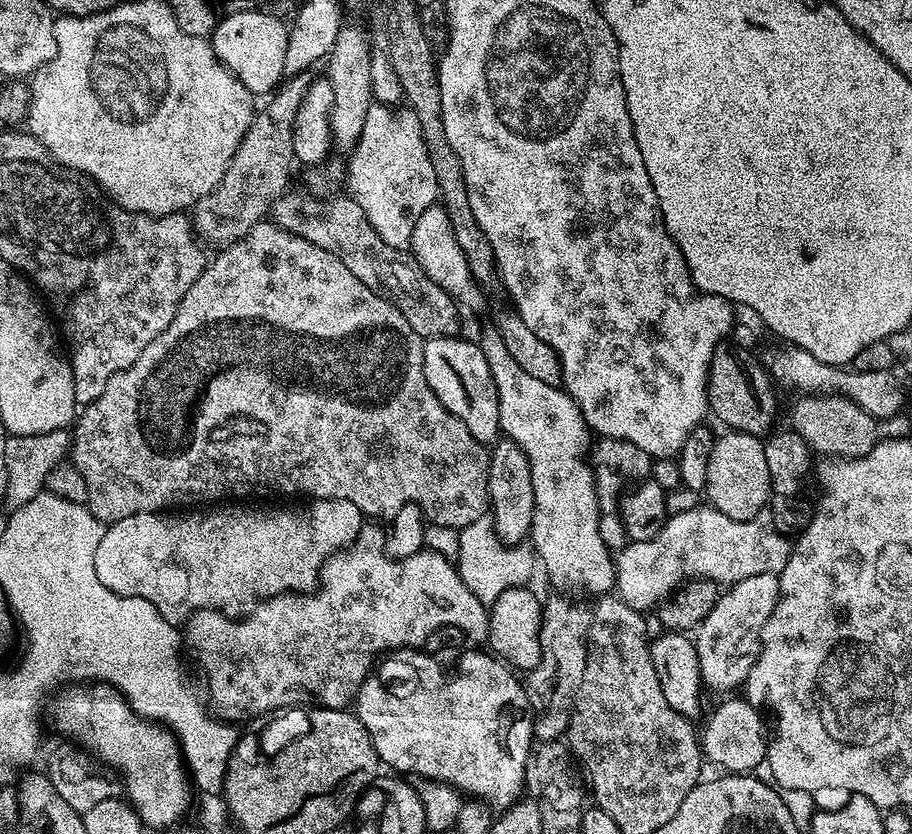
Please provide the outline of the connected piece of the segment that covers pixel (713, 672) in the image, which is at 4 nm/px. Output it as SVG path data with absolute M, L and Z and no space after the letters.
M724 590L719 593L713 609L707 617L700 621L695 629L696 653L700 656L700 678L705 685L717 688L720 692L728 692L731 688L739 689L744 679L754 670L754 662L760 657L760 647L764 641L764 627L780 597L779 591L772 592L740 592L744 590Z

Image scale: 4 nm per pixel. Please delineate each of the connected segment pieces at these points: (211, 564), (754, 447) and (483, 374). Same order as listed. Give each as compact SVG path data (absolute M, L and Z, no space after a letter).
M312 500L305 508L244 508L248 506L236 506L240 508L220 508L224 506L212 506L209 512L196 512L200 510L180 510L175 514L165 514L163 511L143 512L134 514L130 518L122 518L118 522L105 527L102 538L98 542L98 550L94 550L94 574L98 574L98 582L106 586L115 596L133 596L134 598L146 598L170 623L179 625L187 621L193 612L199 612L202 608L210 608L213 612L231 613L231 608L251 609L261 600L269 600L272 596L285 594L307 594L317 587L320 578L320 568L336 555L349 548L358 538L358 534L364 528L366 518L354 506L352 502L345 500Z
M725 431L715 439L708 460L706 470L706 480L704 494L707 495L709 505L716 508L720 513L735 521L748 521L756 517L767 507L767 500L772 496L772 487L770 486L770 470L767 469L766 452L763 439L754 435L746 434L742 431Z
M434 336L424 340L424 377L434 390L438 402L454 414L474 434L479 444L491 445L495 436L501 435L498 418L498 390L486 362L486 354L479 343L464 340L460 336Z

